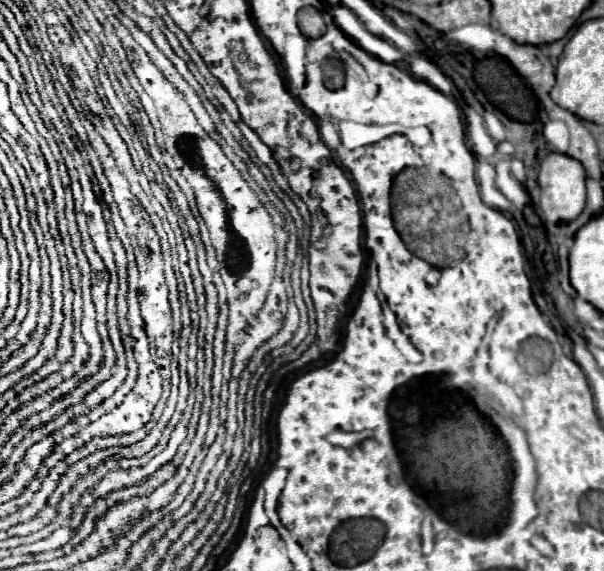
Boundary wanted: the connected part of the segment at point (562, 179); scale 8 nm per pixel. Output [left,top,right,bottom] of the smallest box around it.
[539,153,585,223]

